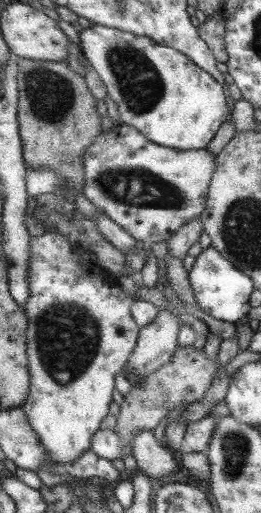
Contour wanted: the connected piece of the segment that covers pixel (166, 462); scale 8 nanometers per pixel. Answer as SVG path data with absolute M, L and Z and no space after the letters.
M139 430L133 441L130 454L135 457L138 468L155 481L179 470L179 461L175 459L173 452L163 448L152 431Z

